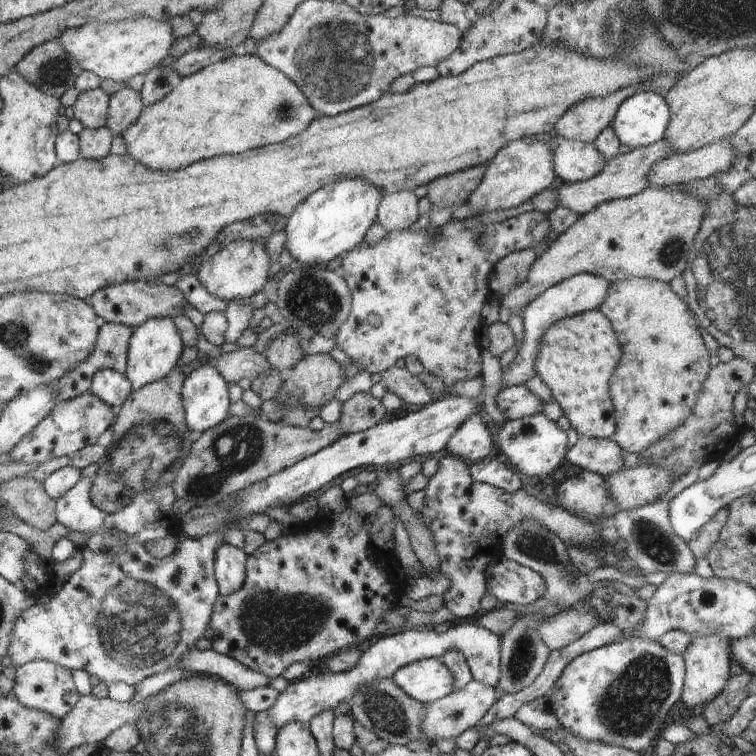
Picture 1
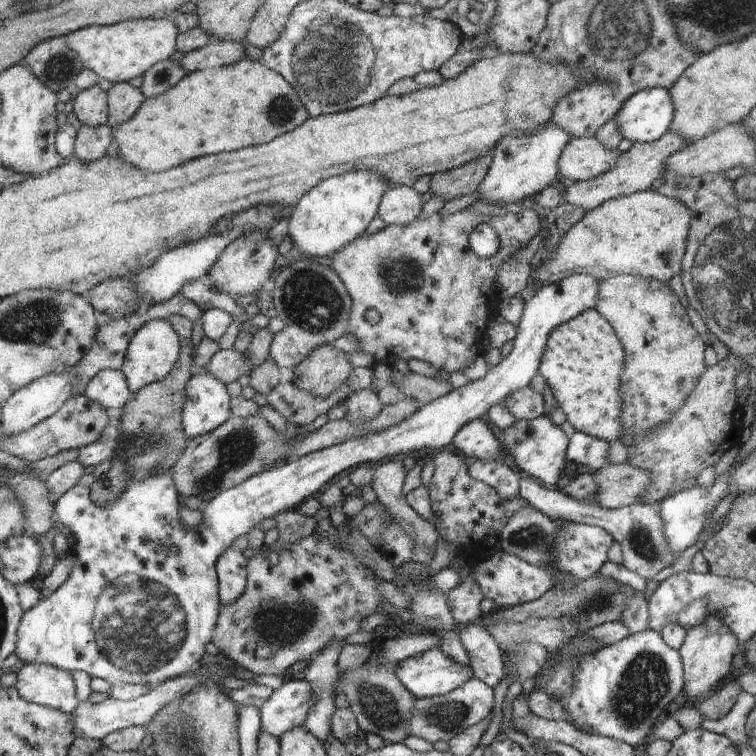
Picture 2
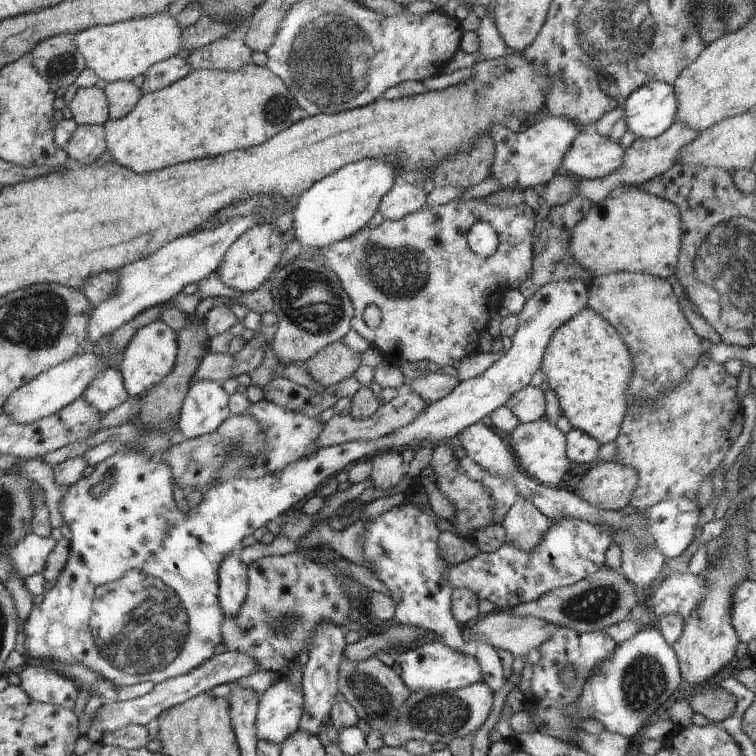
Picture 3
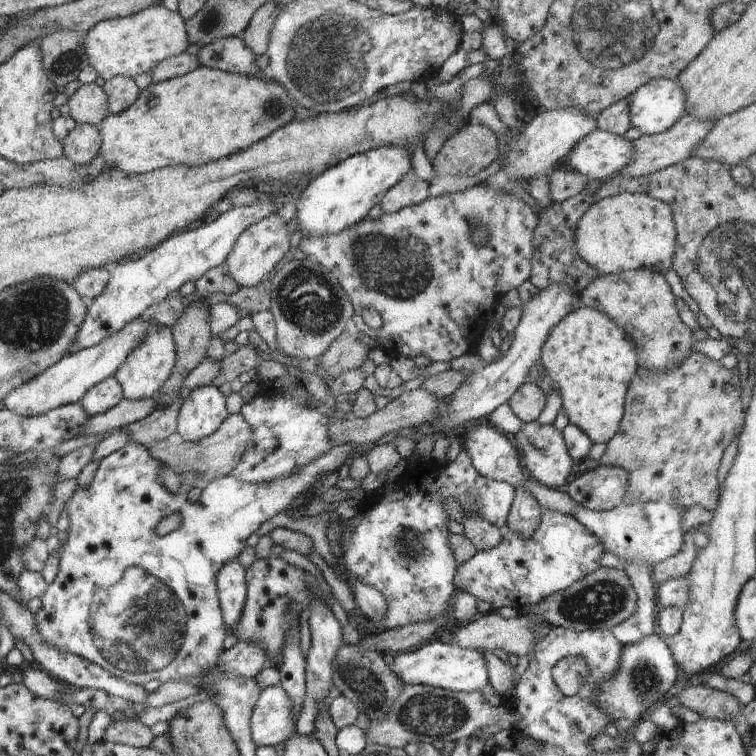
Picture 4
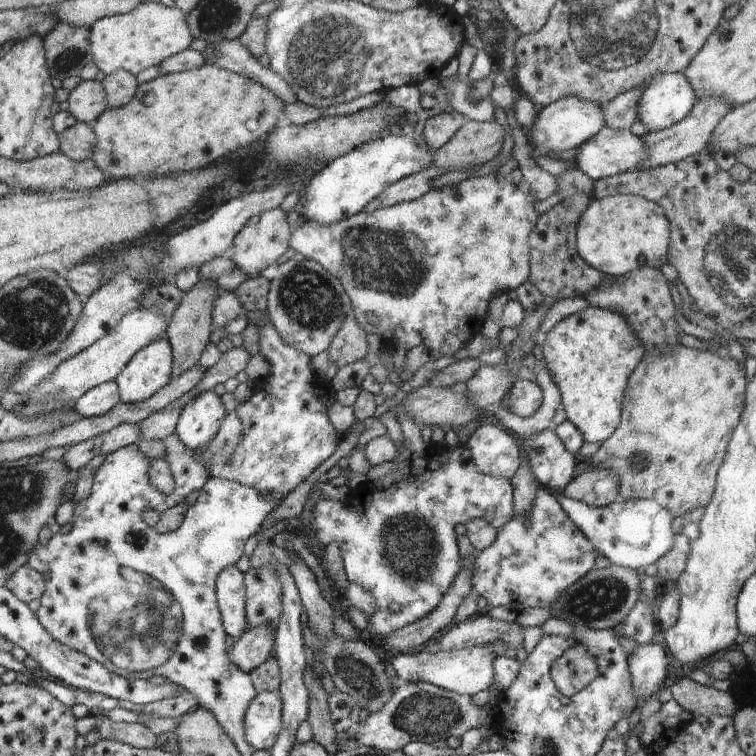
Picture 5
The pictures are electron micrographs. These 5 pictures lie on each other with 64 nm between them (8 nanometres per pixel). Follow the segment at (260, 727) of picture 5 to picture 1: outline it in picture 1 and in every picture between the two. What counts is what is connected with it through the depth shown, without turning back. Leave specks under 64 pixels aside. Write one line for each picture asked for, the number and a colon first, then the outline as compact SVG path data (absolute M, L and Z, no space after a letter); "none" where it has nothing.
1: M459 624L459 626L443 630L443 632L435 632L427 626L425 628L413 628L413 626L403 628L403 630L397 630L397 632L377 640L375 644L371 644L359 656L355 666L345 672L331 674L331 672L321 670L321 672L305 674L303 680L289 682L289 686L279 694L275 704L267 710L267 716L273 720L277 730L281 730L281 726L287 722L309 724L309 720L319 716L321 712L333 712L333 708L337 708L343 702L349 704L361 686L367 686L375 680L387 680L399 668L403 668L407 664L431 660L431 658L439 660L445 652L459 652L463 656L463 660L467 662L473 682L481 682L489 688L495 688L499 682L499 648L501 648L501 638L475 624Z
2: M289 678L281 688L273 690L271 698L261 706L261 732L281 738L283 732L303 726L307 712L315 702L311 684L301 678Z
3: M277 680L259 696L255 716L257 740L281 746L281 742L295 734L301 718L301 688Z
4: M279 686L259 692L259 698L253 704L249 716L249 732L251 742L257 748L273 748L295 734L291 720L291 702Z

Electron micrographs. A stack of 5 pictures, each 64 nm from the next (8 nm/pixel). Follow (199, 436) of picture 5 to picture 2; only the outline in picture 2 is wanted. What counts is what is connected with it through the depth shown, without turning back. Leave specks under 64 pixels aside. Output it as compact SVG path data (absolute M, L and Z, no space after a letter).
M199 370L187 380L181 410L181 428L189 438L203 436L231 418L231 398L213 374Z

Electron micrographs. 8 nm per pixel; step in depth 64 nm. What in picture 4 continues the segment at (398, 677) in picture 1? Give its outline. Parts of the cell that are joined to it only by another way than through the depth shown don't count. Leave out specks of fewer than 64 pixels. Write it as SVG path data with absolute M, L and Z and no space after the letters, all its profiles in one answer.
M427 642L425 646L395 654L395 666L391 672L399 678L401 684L407 686L431 686L449 692L473 692L473 690L489 690L489 676L485 668L485 660L479 650L461 650L459 646L445 642Z

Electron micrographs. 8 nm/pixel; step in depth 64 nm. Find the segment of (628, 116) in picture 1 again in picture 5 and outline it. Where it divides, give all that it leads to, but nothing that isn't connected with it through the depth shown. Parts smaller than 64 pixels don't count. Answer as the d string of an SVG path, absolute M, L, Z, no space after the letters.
M655 74L643 88L639 102L637 102L637 122L641 122L647 132L653 130L665 130L677 122L681 122L683 118L687 118L687 114L691 112L693 104L697 102L695 98L695 90L691 90L693 86L687 82L687 78L683 78L681 74Z

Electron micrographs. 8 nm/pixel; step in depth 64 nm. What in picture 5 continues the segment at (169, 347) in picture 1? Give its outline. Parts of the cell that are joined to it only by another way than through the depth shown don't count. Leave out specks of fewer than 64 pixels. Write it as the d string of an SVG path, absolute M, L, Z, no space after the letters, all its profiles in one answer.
M165 334L155 338L155 342L149 342L139 352L131 356L131 360L125 364L125 368L117 374L115 386L119 390L119 402L123 404L137 404L149 400L157 390L161 390L171 380L171 350L167 344Z

